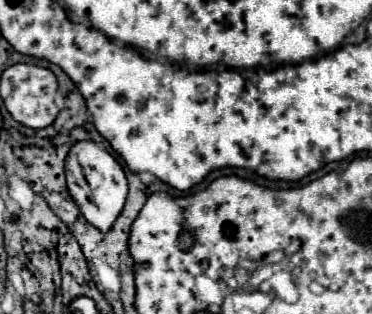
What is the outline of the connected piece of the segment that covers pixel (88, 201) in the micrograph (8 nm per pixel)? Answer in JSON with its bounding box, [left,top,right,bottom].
[64,140,127,232]

